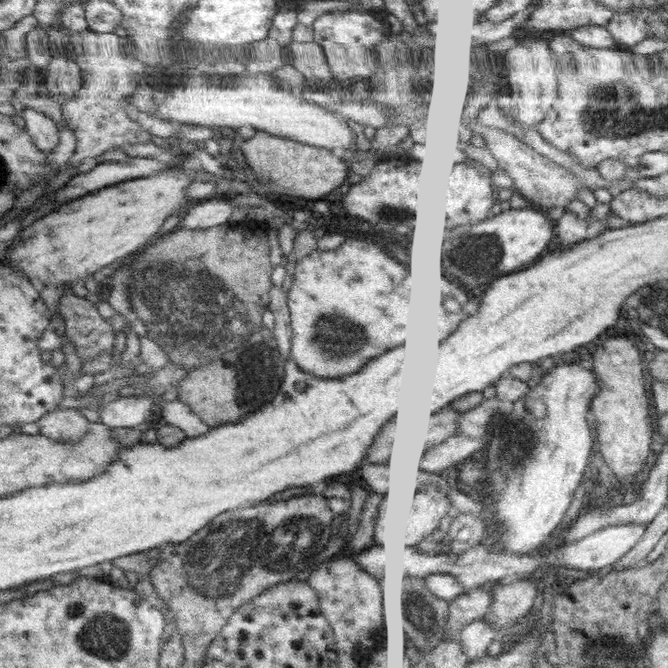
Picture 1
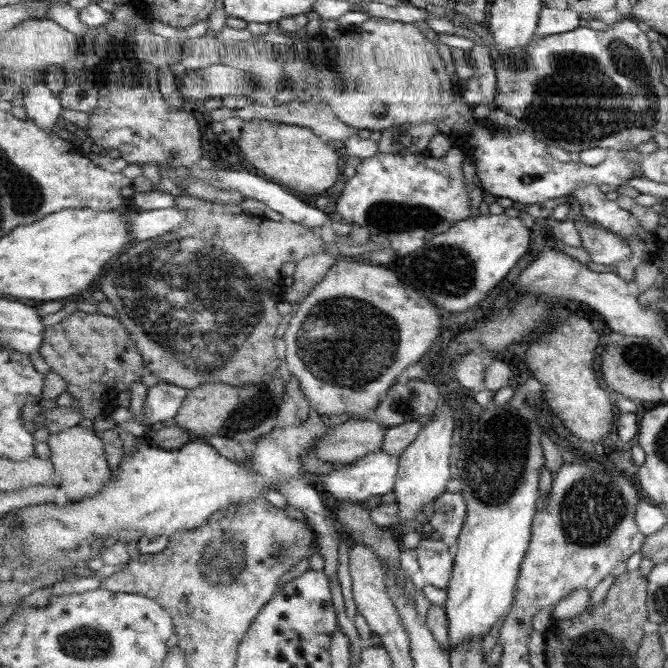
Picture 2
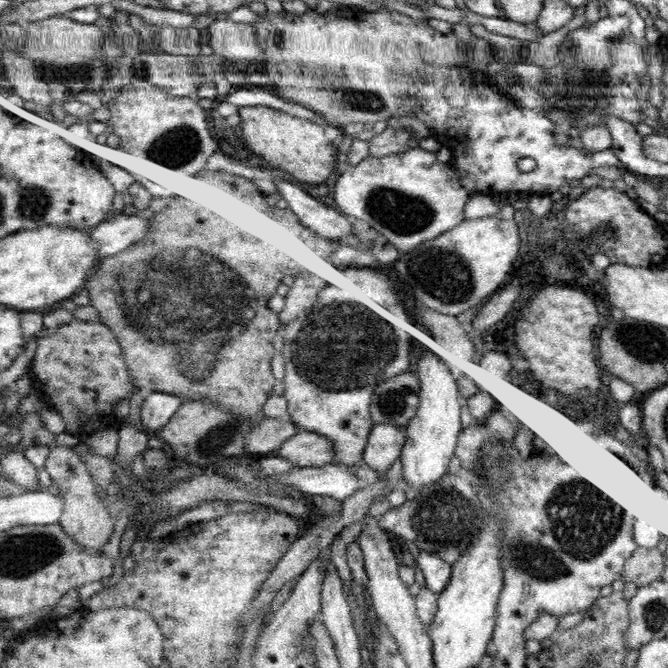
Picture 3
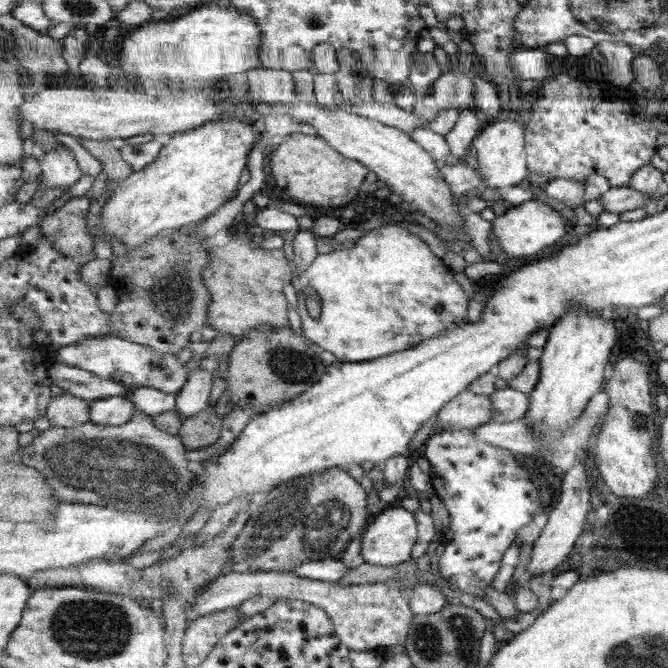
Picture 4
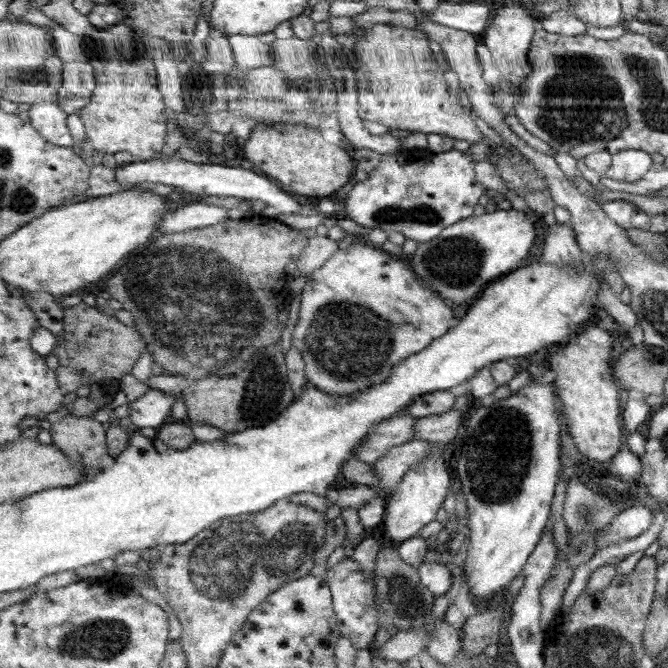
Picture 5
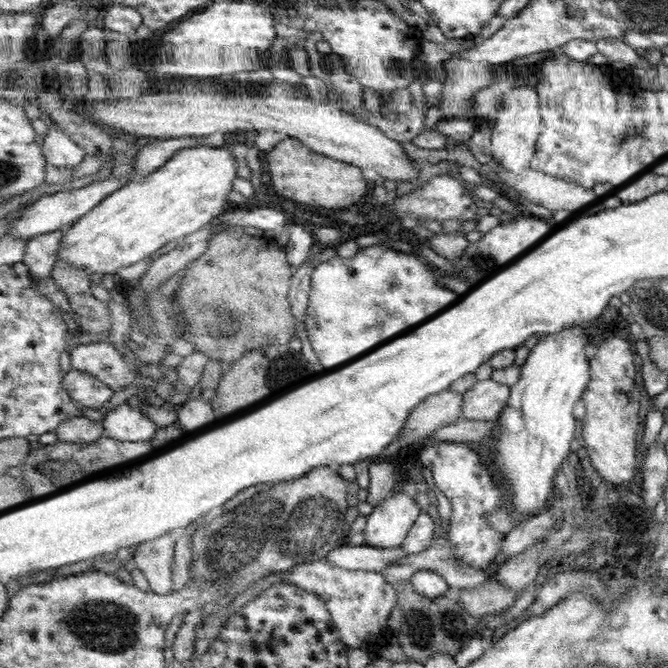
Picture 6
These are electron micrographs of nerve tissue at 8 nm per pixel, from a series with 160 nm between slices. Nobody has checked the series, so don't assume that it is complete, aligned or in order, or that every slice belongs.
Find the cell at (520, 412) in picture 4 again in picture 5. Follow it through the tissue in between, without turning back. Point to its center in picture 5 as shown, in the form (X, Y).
(442, 429)

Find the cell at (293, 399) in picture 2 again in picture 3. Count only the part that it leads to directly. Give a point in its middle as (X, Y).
(270, 435)

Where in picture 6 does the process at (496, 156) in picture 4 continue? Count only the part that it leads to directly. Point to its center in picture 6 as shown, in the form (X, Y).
(516, 134)

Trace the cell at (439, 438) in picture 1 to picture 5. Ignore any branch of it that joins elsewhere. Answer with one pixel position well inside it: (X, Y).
(399, 430)

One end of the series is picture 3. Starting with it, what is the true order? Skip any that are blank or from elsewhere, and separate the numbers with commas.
3, 2, 5, 1, 6, 4

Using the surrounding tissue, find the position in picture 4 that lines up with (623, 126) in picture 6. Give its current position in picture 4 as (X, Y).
(617, 115)

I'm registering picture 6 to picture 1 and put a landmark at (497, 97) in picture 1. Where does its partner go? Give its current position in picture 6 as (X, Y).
(486, 108)

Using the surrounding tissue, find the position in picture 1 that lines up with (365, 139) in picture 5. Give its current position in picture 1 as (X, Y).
(353, 138)

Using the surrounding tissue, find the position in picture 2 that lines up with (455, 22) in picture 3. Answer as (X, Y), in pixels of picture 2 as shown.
(451, 29)

